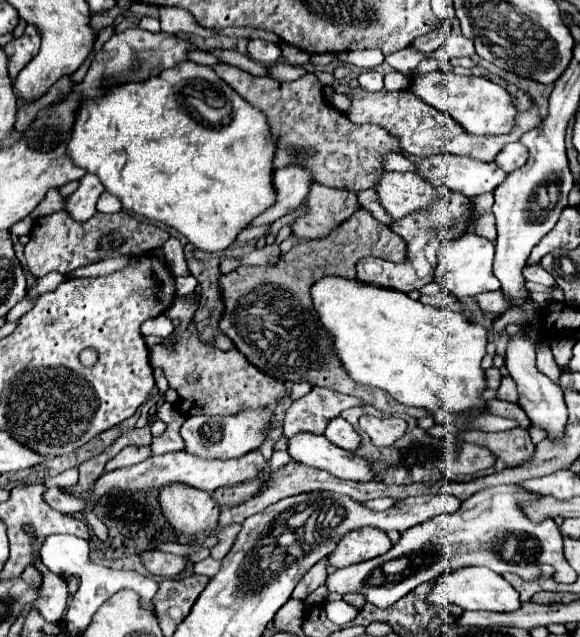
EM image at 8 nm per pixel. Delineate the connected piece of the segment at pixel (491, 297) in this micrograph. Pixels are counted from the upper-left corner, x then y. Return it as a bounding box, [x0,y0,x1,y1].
[475,291,507,315]

